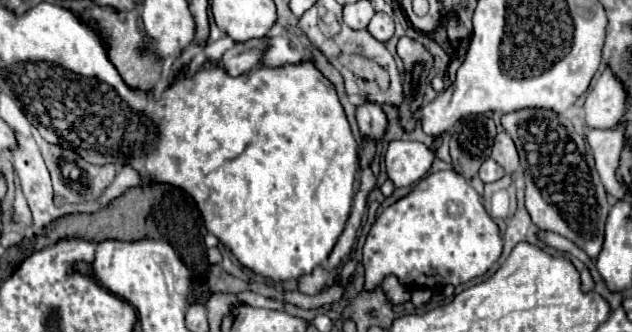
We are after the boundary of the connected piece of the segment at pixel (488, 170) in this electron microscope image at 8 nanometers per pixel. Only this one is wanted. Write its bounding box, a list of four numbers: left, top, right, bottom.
[478,159,506,183]

